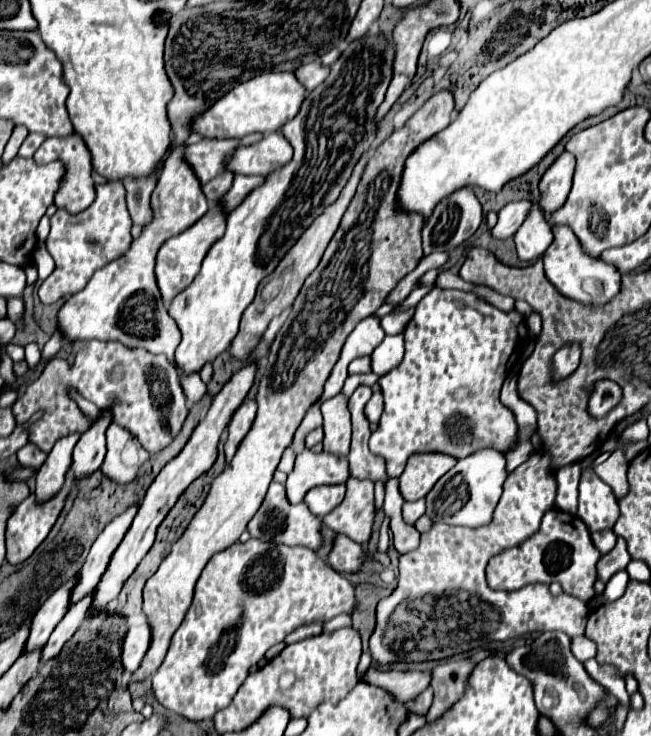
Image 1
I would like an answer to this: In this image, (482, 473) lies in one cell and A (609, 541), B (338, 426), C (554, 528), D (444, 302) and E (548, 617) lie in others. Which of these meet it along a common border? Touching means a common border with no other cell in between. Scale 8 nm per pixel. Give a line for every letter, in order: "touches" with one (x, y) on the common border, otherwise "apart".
A: apart
B: apart
C: apart
D: touches (482, 448)
E: touches (481, 525)

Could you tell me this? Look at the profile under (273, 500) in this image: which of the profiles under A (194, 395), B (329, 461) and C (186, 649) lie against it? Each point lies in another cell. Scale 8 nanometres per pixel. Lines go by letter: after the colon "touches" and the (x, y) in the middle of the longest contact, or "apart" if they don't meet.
A: apart
B: touches (287, 497)
C: touches (283, 543)

